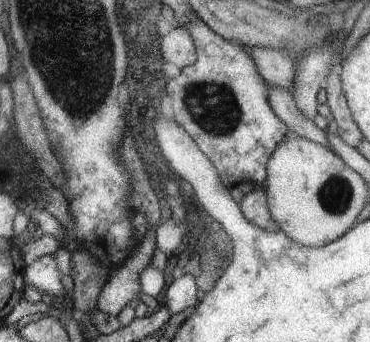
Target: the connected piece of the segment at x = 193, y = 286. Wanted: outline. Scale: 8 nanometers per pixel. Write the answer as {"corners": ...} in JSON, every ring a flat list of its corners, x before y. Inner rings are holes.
{"corners":[[191,274,175,279,165,293,165,307,170,315,193,309,199,302,199,283]]}

